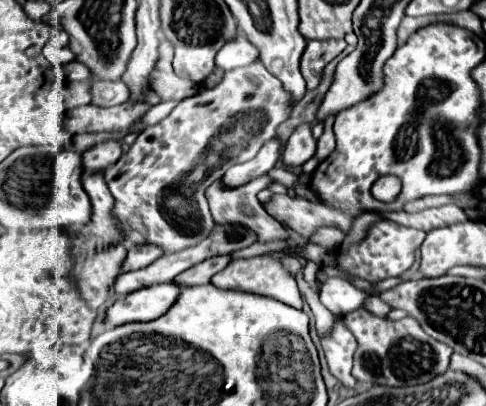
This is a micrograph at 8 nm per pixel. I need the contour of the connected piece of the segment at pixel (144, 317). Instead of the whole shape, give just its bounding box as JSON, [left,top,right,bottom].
[106,284,180,328]

